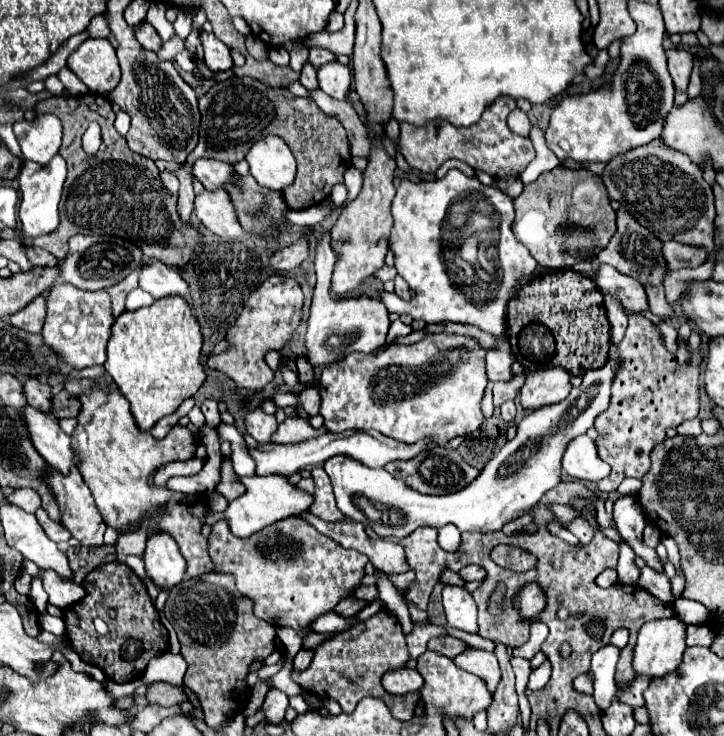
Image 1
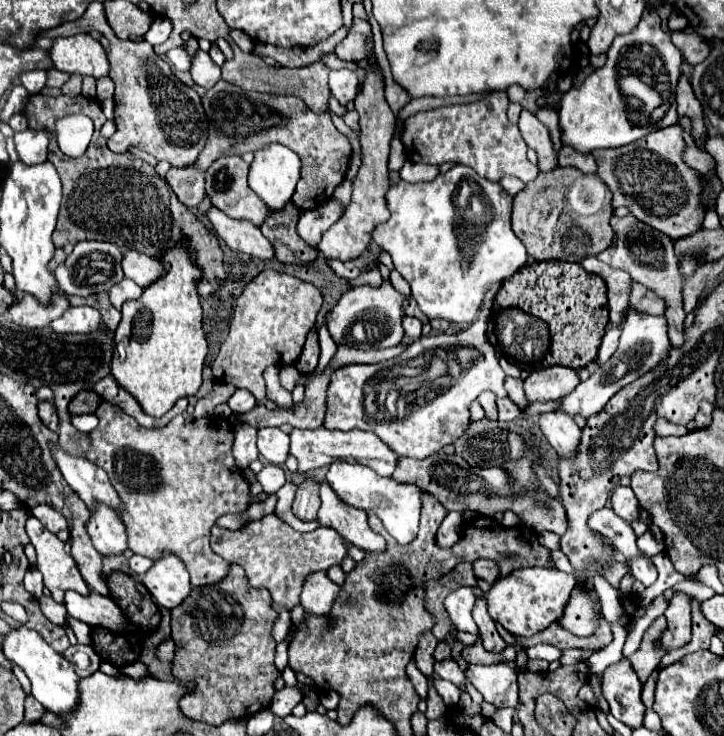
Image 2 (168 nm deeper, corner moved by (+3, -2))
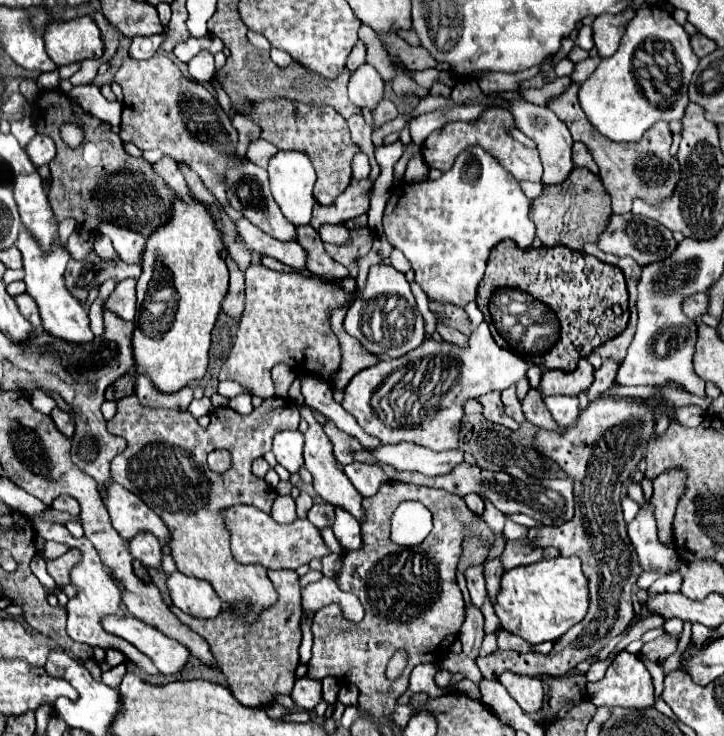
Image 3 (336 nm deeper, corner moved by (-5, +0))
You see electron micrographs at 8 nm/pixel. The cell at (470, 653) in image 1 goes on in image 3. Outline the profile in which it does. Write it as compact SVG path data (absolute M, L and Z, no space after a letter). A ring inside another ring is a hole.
M503 672L497 678L509 692L509 696L521 706L525 714L537 712L545 704L545 690L539 678L515 674L515 672Z

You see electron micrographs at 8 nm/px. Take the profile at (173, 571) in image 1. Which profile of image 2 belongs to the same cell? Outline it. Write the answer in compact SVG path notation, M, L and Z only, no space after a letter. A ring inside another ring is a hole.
M173 556L155 560L153 568L141 578L141 582L151 592L155 602L165 608L179 606L191 594L189 572Z

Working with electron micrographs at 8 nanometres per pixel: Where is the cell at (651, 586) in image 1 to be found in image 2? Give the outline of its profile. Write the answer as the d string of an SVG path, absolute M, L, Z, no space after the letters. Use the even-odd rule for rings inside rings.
M645 554L633 556L633 558L629 560L629 568L631 568L633 576L635 576L637 580L641 580L645 586L651 586L651 584L657 580L657 568L655 568L655 564L651 562L651 558L645 556Z

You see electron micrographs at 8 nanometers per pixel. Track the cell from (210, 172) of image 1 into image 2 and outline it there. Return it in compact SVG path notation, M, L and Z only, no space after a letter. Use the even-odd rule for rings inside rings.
M223 156L215 160L207 170L207 196L213 202L213 206L223 210L227 216L237 218L237 220L249 220L255 226L261 226L265 218L269 218L271 210L249 188L247 174L249 174L249 164L245 164L241 156Z

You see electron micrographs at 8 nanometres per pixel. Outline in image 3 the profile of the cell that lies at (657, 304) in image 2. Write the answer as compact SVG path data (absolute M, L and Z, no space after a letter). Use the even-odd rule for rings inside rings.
M697 292L697 294L689 296L689 298L685 298L683 304L681 304L683 314L689 316L689 318L705 314L705 308L707 308L707 294L705 292Z

